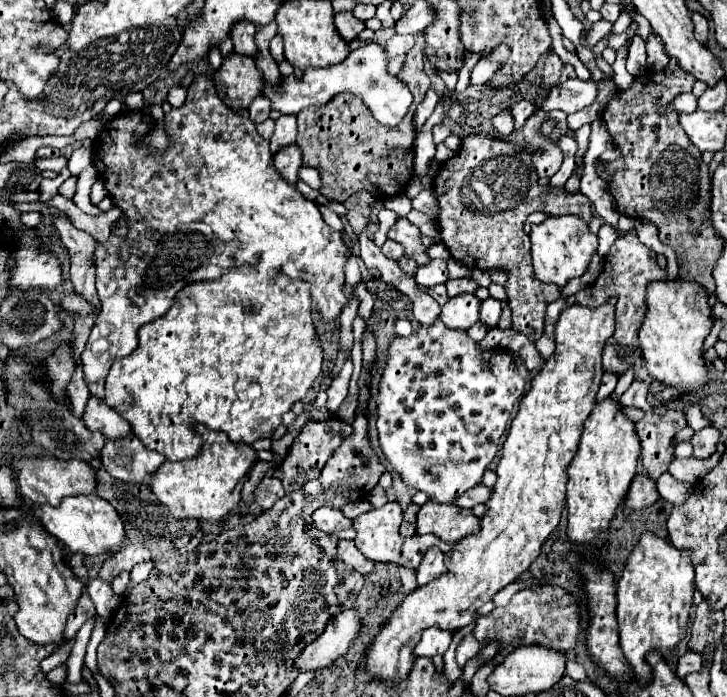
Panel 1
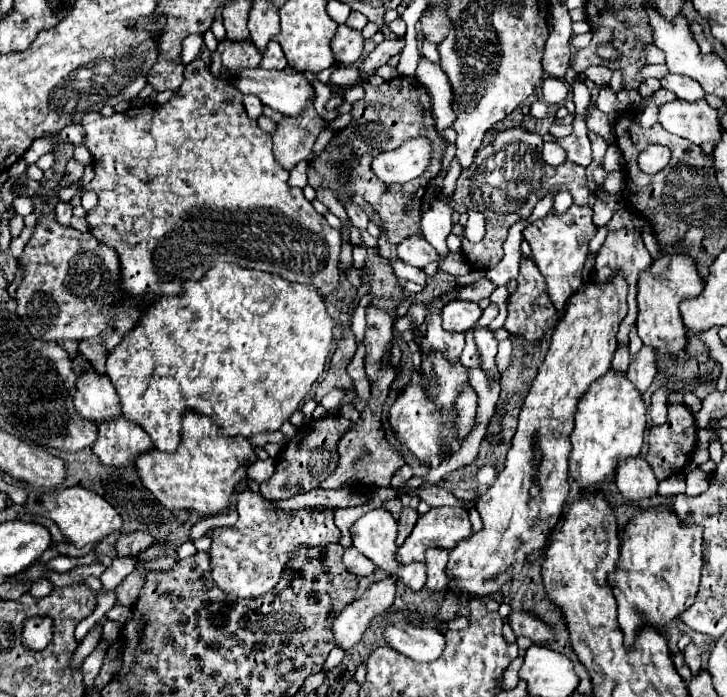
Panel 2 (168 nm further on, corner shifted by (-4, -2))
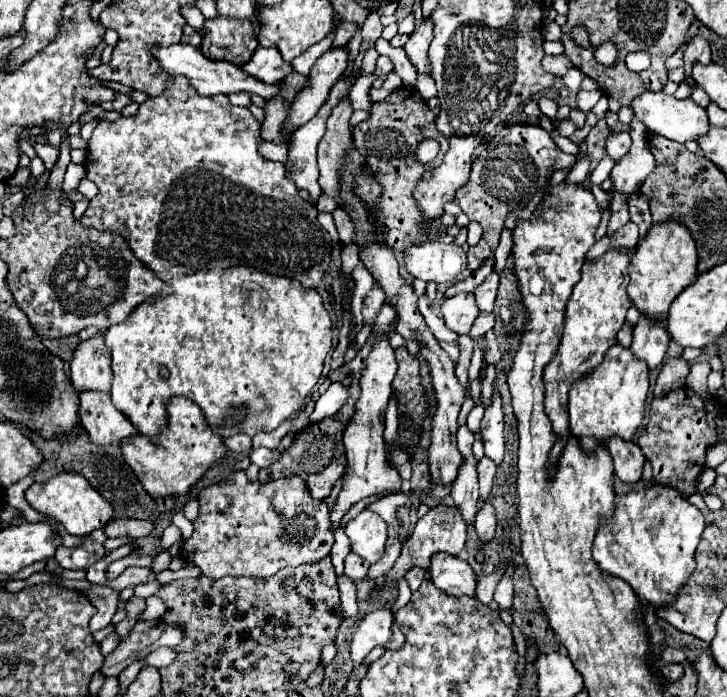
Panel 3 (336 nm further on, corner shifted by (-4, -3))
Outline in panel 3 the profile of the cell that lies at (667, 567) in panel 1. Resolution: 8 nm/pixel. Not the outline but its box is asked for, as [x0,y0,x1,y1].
[594,485,706,607]

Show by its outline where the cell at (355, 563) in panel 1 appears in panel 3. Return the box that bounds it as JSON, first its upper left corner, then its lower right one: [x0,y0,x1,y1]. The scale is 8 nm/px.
[346,553,370,581]

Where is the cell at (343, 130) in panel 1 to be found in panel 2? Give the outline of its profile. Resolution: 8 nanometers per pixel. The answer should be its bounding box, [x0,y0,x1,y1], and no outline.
[308,76,440,244]

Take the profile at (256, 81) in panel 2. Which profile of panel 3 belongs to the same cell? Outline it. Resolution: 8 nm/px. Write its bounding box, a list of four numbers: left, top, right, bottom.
[152,43,280,99]

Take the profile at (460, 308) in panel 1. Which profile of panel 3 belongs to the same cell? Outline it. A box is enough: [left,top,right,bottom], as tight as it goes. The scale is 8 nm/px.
[442,293,478,335]

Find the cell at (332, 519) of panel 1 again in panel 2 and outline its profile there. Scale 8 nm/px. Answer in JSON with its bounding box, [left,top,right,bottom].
[206,490,342,598]

